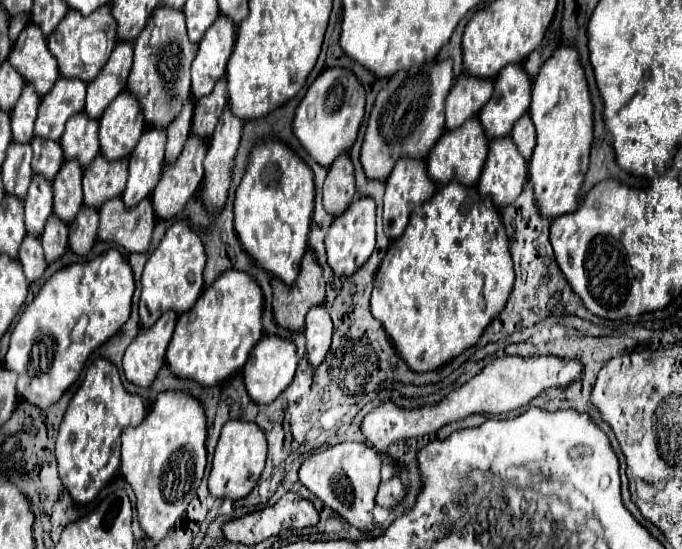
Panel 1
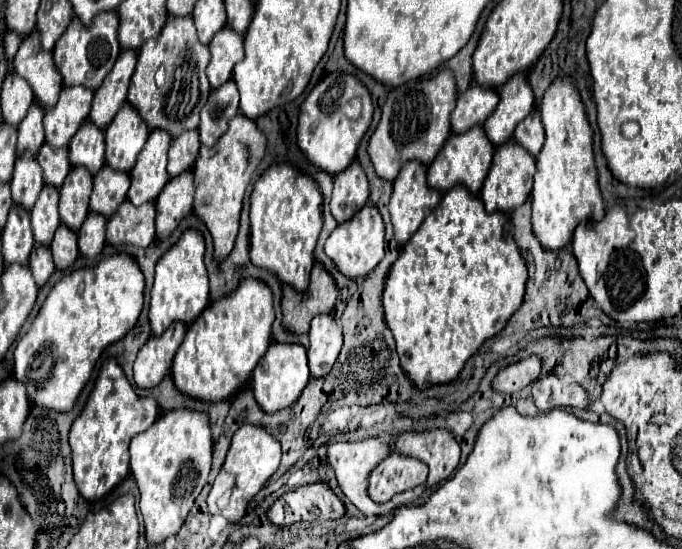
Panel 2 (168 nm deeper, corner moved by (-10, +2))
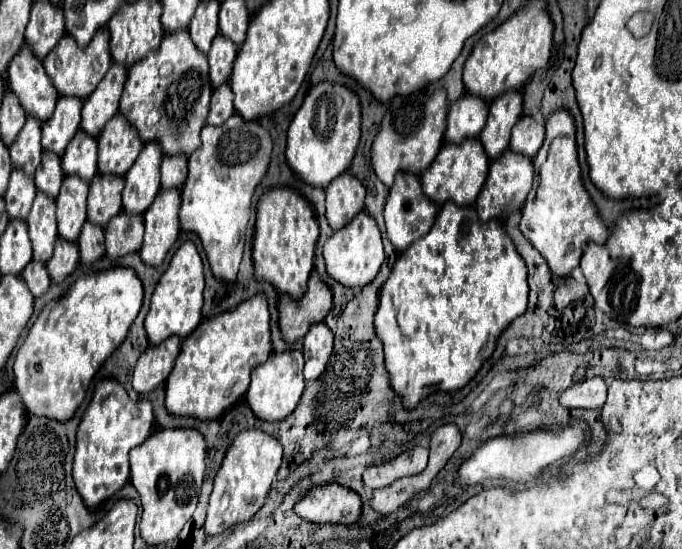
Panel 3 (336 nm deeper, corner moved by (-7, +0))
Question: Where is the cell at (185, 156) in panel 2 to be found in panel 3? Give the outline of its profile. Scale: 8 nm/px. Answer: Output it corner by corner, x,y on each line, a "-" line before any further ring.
165,156
161,164
161,188
181,188
187,180
187,158

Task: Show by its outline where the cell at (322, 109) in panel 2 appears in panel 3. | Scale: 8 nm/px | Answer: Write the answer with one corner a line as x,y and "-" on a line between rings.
321,82
309,90
287,132
287,164
307,184
325,188
351,166
361,136
359,98
345,86

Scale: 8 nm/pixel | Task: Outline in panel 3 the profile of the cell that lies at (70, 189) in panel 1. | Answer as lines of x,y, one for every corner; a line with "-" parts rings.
65,176
63,188
57,196
57,232
63,240
75,242
79,238
81,226
87,220
85,204
89,194
89,182
79,176

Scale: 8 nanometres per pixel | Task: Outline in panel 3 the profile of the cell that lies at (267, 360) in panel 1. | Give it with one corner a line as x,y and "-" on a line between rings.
293,350
293,352
283,352
283,354
271,354
271,358
255,368
255,372
251,374
251,386
247,390
247,404
251,406
253,414
259,418
259,420
267,420
267,422
277,422
277,420
283,420
287,418
301,394
303,394
303,388
305,388
305,380
303,380
303,354
299,350

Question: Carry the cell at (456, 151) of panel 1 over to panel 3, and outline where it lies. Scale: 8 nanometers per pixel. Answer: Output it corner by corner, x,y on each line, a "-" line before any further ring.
467,138
461,144
443,144
431,168
427,168
427,172
421,174
421,186
425,196
437,206
443,206
449,200
455,204
473,206
477,194
485,184
487,168
489,168
489,156
485,154
483,144
479,144
477,138

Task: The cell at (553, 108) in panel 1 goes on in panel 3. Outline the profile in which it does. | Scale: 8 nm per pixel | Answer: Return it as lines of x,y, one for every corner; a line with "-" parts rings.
557,110
547,118
545,126
545,142
533,158
535,186
525,200
519,230
547,260
551,272
559,278
565,278
573,272
573,268
579,266
583,246
587,242
605,244
609,238
609,230
599,218
597,208
581,182
581,168
575,148
575,126
571,114
567,110

